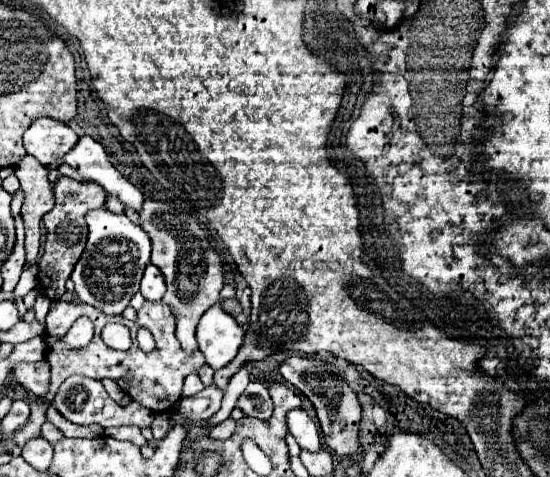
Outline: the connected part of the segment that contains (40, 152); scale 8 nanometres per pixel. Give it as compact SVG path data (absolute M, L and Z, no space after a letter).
M39 118L23 134L27 154L35 156L41 164L49 166L61 162L63 156L79 142L79 136L67 124L51 118Z

